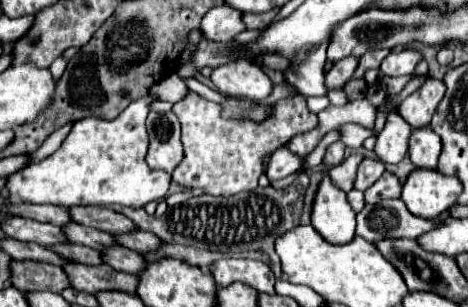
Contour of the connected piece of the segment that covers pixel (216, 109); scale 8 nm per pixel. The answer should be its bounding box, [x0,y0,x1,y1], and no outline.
[172,86,318,196]

